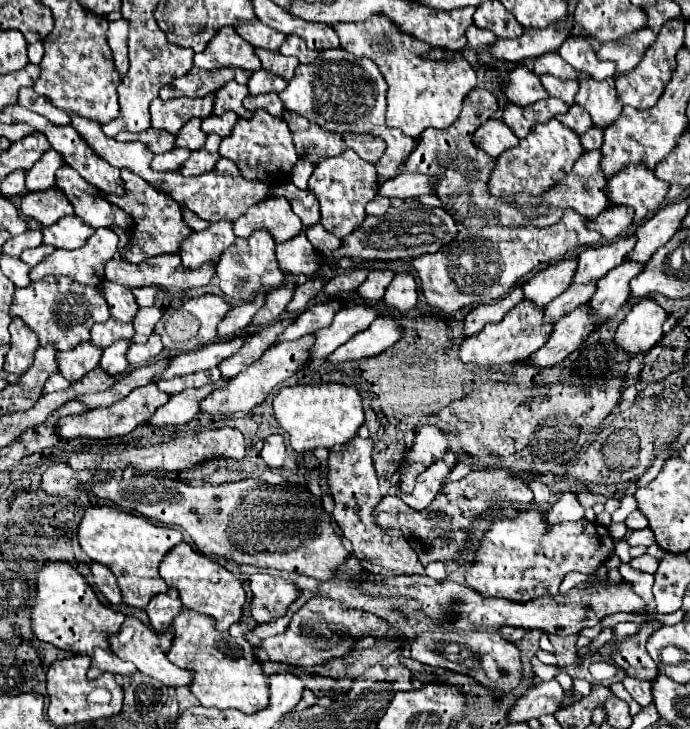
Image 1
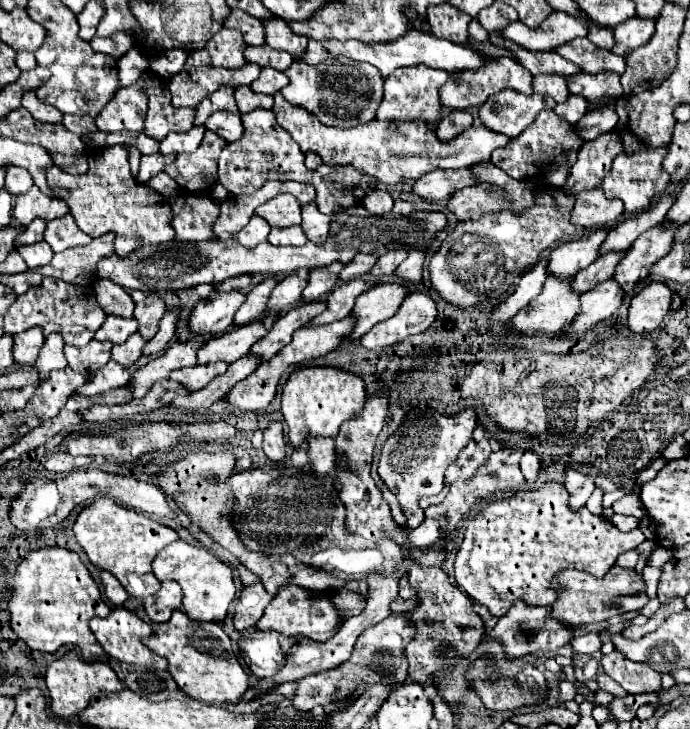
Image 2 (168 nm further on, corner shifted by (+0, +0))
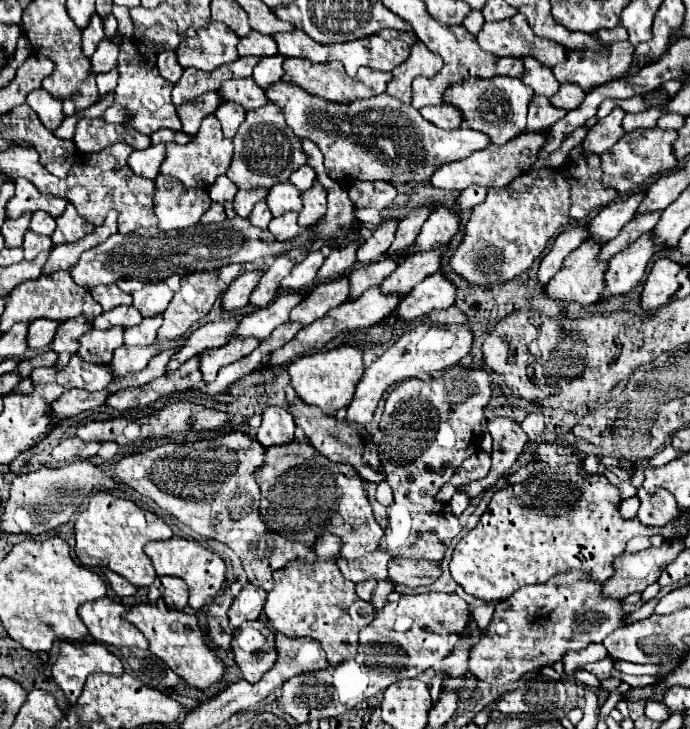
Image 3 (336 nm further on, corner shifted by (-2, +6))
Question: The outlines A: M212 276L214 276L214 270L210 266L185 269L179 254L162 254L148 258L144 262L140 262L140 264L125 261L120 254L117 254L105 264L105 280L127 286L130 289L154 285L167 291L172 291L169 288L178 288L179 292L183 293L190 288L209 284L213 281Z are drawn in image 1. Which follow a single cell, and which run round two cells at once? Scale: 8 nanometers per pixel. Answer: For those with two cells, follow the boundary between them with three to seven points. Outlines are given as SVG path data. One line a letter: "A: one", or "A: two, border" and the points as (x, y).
A: one

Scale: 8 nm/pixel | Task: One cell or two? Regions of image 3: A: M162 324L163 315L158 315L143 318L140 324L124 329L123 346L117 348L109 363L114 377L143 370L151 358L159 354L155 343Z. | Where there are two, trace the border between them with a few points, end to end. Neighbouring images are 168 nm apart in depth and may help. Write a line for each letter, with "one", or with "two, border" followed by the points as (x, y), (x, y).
A: two, border (123, 345), (139, 346), (154, 345)

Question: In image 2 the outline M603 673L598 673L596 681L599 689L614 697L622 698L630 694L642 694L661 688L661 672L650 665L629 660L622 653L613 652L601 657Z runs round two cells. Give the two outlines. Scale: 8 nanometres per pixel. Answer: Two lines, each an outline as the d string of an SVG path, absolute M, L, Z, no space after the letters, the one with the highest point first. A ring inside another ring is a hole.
M613 652L601 657L603 672L613 678L630 694L642 694L661 688L661 672L650 665L629 660L622 653Z
M605 672L598 673L596 679L599 689L605 690L614 697L622 698L627 696L628 692L624 690L613 678L610 678Z

